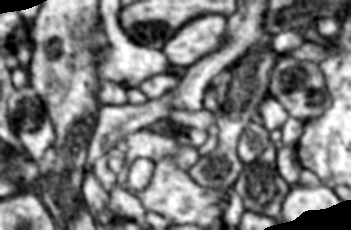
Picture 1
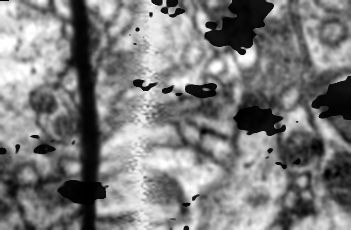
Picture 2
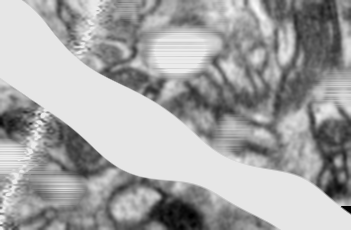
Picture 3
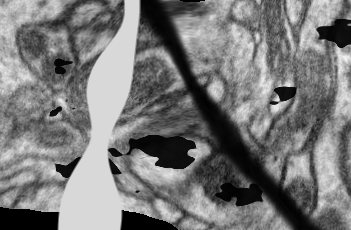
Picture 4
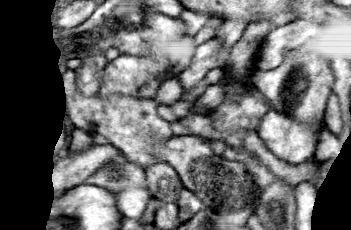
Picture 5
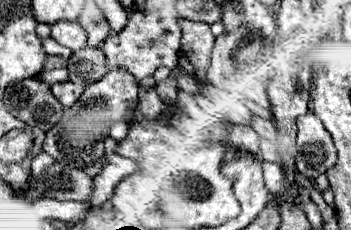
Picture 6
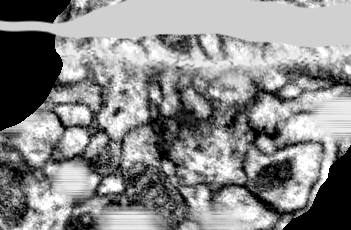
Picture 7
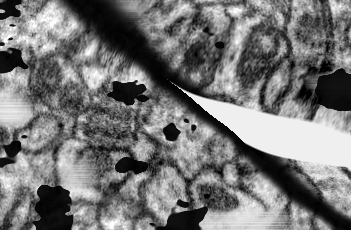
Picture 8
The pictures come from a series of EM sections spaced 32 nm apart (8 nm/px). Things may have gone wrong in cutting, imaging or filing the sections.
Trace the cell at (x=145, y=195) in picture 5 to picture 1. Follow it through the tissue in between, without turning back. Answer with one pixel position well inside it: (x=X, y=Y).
(x=288, y=166)

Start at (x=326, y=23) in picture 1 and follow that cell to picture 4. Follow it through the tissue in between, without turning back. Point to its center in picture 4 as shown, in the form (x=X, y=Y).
(x=3, y=123)

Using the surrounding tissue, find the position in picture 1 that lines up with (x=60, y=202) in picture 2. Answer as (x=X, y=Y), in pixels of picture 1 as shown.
(x=289, y=5)

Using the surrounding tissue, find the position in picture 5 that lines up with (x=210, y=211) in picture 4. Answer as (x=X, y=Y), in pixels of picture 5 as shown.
(x=316, y=94)

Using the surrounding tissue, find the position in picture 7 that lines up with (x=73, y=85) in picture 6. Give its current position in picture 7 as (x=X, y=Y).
(x=107, y=174)

